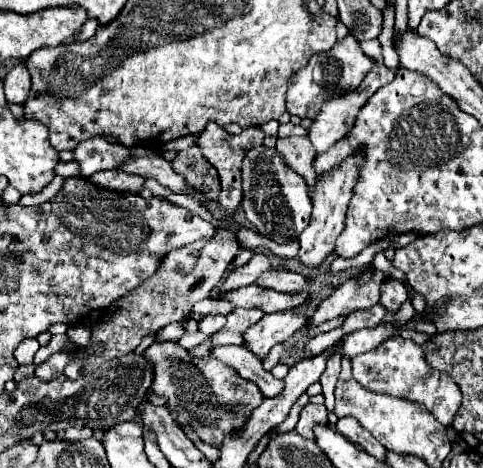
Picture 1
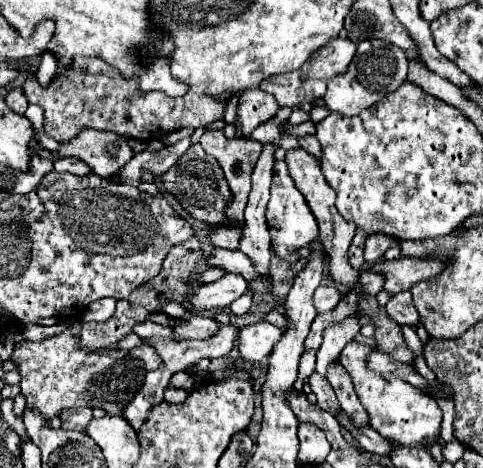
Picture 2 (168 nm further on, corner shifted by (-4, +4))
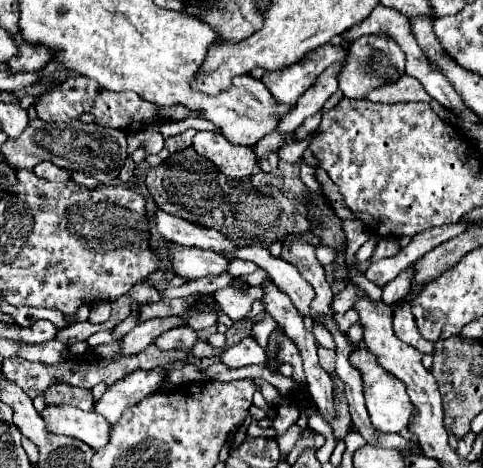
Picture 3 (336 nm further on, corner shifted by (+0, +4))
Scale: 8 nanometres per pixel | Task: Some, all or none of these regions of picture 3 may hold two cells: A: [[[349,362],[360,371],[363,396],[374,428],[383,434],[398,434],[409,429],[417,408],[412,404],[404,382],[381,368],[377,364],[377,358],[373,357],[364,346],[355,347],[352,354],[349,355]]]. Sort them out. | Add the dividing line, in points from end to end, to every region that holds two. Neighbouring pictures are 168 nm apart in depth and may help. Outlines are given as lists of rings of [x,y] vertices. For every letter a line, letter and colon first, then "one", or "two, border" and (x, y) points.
A: one

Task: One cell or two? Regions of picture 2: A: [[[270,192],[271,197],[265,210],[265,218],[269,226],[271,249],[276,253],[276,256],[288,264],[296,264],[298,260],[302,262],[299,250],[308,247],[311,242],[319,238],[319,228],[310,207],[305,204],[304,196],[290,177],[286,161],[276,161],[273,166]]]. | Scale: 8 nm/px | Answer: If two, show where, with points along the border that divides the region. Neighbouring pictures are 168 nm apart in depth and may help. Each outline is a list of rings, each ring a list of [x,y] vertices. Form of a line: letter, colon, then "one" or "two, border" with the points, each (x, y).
A: one

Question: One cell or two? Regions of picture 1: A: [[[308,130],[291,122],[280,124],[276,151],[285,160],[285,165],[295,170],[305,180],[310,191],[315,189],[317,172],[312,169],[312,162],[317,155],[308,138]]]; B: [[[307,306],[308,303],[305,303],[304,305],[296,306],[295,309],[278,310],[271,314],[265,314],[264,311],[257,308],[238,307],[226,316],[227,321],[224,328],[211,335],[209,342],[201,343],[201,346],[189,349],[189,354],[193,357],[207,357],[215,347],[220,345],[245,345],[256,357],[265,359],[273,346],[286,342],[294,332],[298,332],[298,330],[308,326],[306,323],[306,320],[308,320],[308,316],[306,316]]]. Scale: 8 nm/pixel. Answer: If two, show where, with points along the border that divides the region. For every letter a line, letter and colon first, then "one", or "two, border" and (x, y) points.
A: two, border (306, 136), (288, 135), (278, 137)
B: two, border (265, 314), (243, 333), (245, 344)

